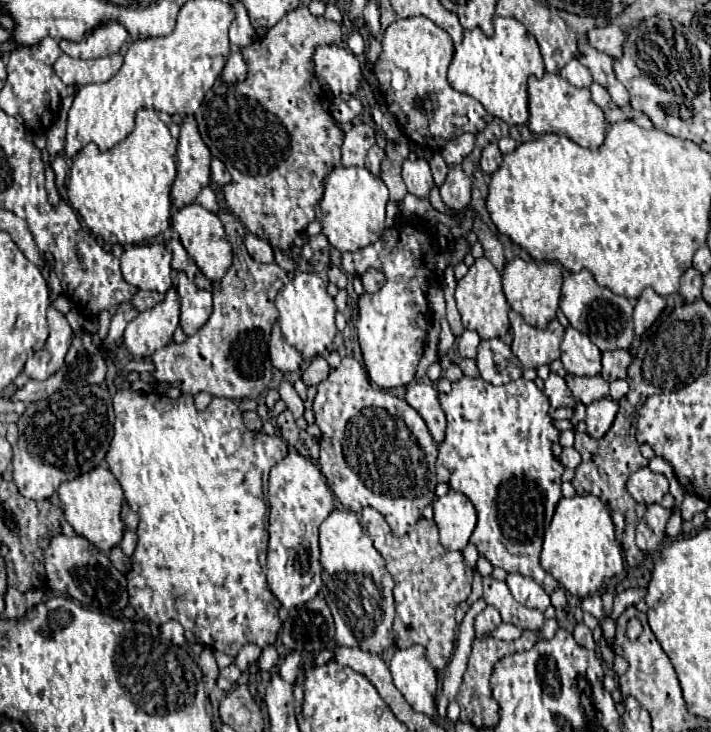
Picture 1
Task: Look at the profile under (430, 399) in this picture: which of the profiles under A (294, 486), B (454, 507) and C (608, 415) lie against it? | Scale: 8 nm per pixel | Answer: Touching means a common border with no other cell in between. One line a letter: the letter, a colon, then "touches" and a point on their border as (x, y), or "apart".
A: apart
B: apart
C: apart

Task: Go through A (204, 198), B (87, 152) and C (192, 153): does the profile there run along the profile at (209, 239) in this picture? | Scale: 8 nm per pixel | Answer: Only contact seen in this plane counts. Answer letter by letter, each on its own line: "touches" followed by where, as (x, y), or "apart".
A: touches (205, 208)
B: touches (171, 217)
C: touches (183, 206)

